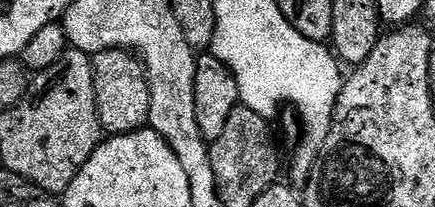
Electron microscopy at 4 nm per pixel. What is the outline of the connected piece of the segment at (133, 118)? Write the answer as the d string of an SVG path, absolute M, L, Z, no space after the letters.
M110 48L94 53L93 63L97 110L104 133L124 136L127 132L148 127L151 119L151 91L142 59L130 50Z

